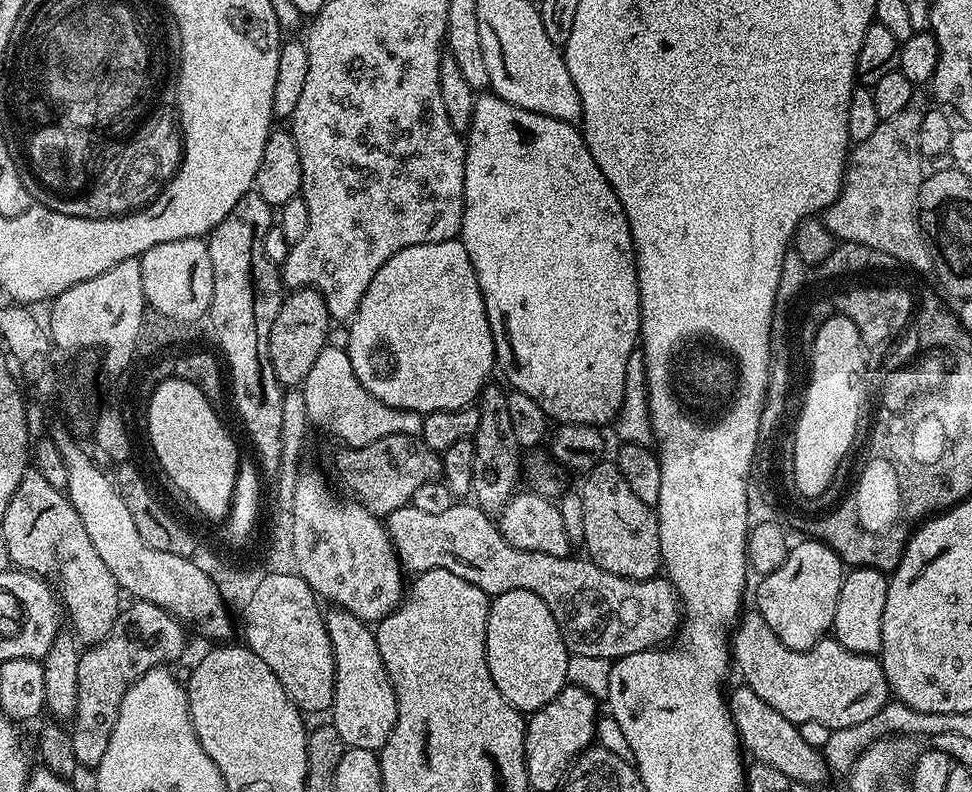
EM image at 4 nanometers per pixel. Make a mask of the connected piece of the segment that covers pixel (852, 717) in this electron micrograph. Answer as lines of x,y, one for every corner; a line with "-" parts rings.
758,610
741,615
731,637
730,656
734,668
744,675
743,683
774,706
792,724
822,722
827,728
855,726
878,714
890,703
890,689
883,666
876,656
846,650
834,638
825,638
805,652
790,650
766,624

